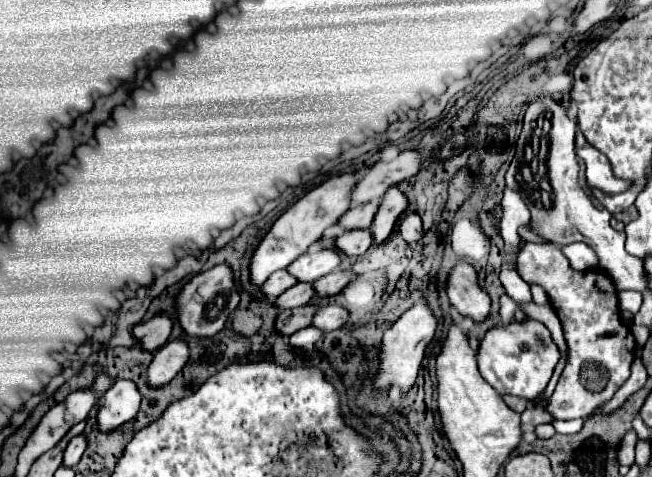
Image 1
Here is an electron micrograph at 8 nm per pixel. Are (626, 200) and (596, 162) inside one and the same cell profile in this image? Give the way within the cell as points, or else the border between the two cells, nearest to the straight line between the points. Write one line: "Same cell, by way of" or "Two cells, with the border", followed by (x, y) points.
Two cells, with the border (589, 186), (599, 189), (605, 195), (623, 194), (636, 187)

